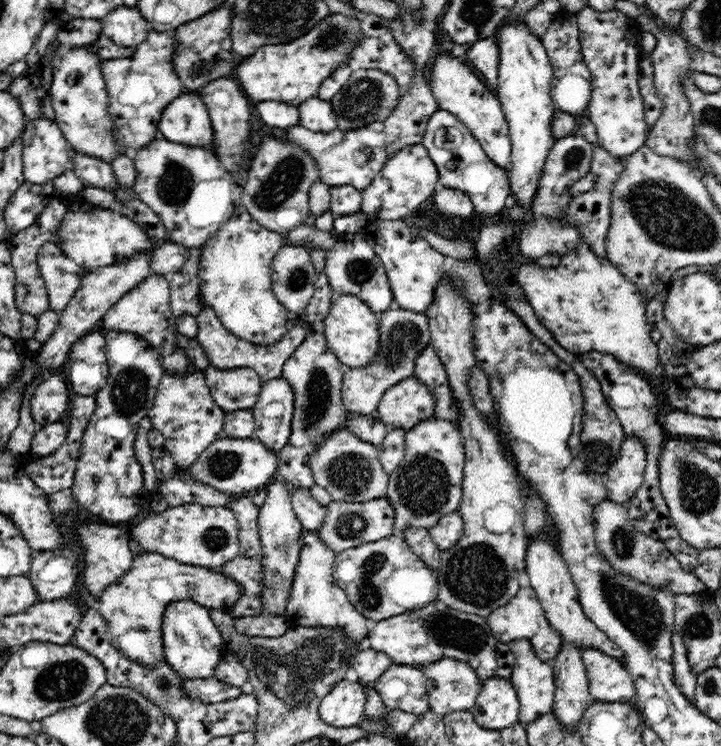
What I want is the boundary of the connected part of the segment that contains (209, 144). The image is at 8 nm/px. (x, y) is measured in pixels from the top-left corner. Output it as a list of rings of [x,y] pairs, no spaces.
[[[184,91],[164,107],[157,122],[161,138],[181,145],[200,146],[215,152],[213,128],[200,94]]]

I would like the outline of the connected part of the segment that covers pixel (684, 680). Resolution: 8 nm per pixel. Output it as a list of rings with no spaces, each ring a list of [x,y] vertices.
[[[673,631],[671,641],[673,644],[672,665],[674,665],[675,684],[685,694],[688,701],[693,703],[696,684],[698,684],[697,675],[692,673],[682,635]]]

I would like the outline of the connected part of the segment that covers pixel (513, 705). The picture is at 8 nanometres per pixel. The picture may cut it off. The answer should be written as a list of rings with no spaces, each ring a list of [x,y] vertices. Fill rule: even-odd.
[[[488,678],[471,710],[475,721],[488,730],[504,730],[519,722],[518,694],[510,680]]]

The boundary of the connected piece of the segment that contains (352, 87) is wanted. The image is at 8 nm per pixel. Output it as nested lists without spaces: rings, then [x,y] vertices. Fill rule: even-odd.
[[[350,60],[351,75],[340,92],[329,101],[340,130],[352,130],[370,123],[383,121],[396,108],[400,100],[400,87],[392,75],[380,69],[358,67]]]

